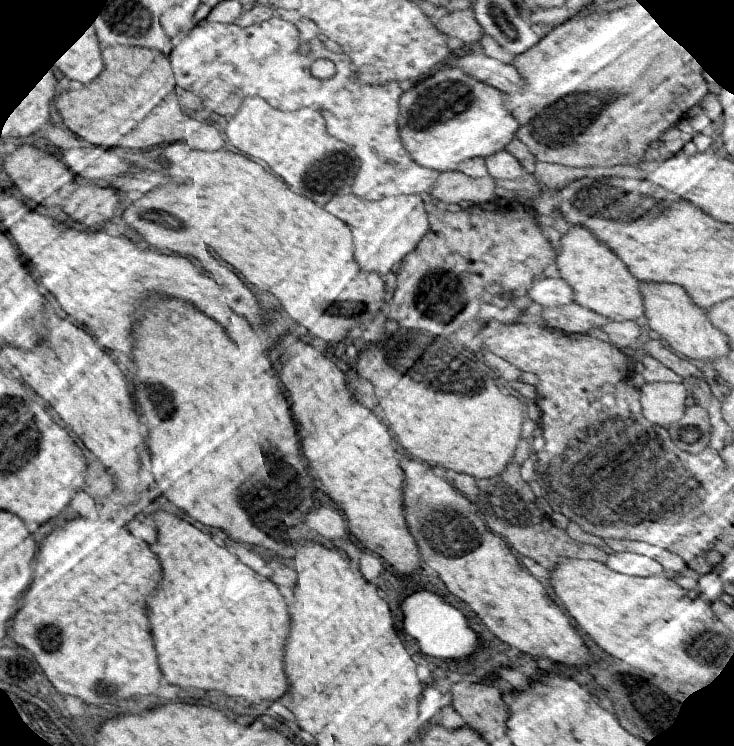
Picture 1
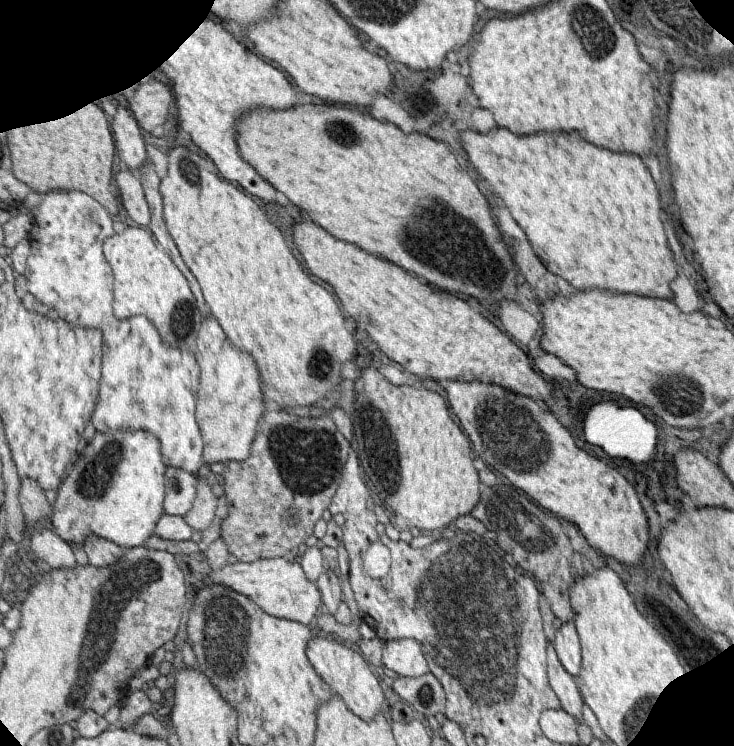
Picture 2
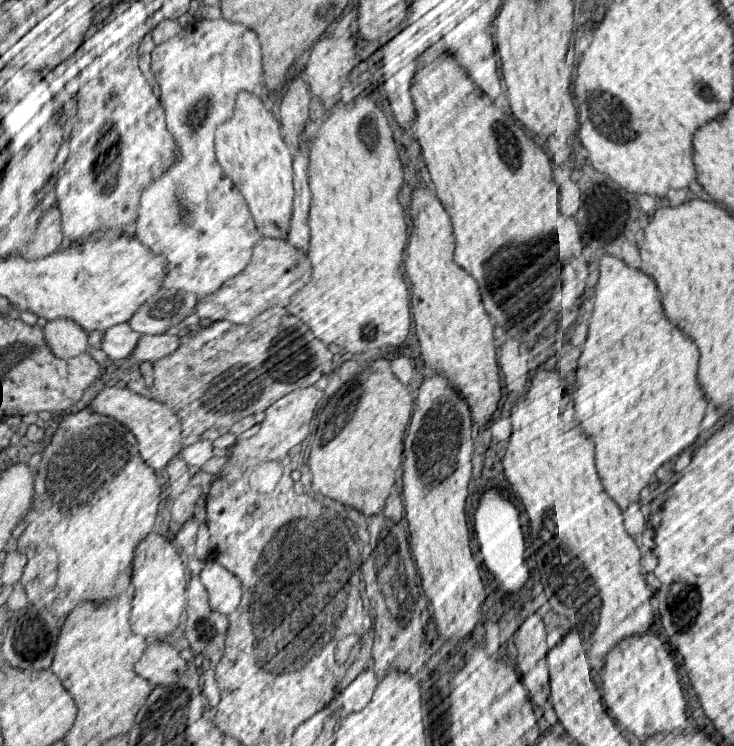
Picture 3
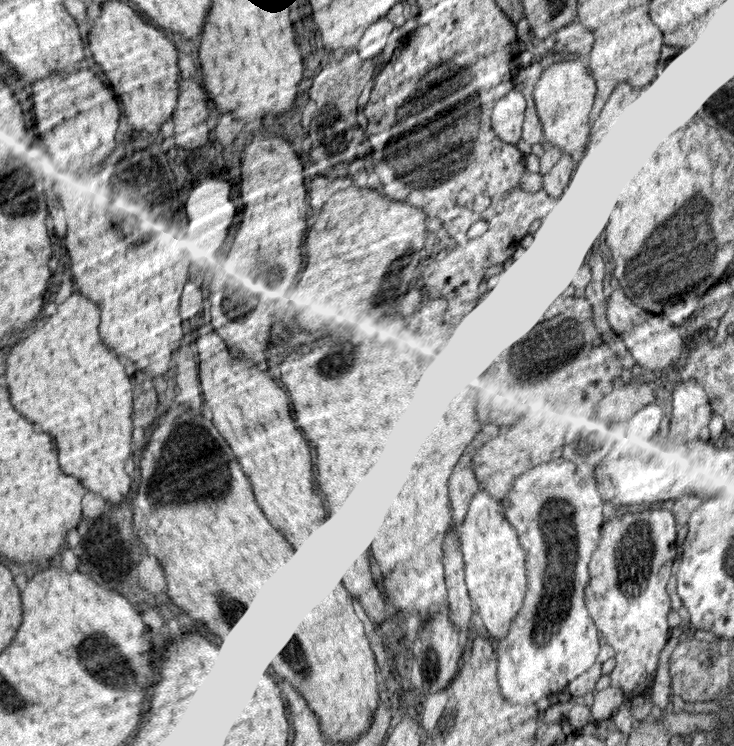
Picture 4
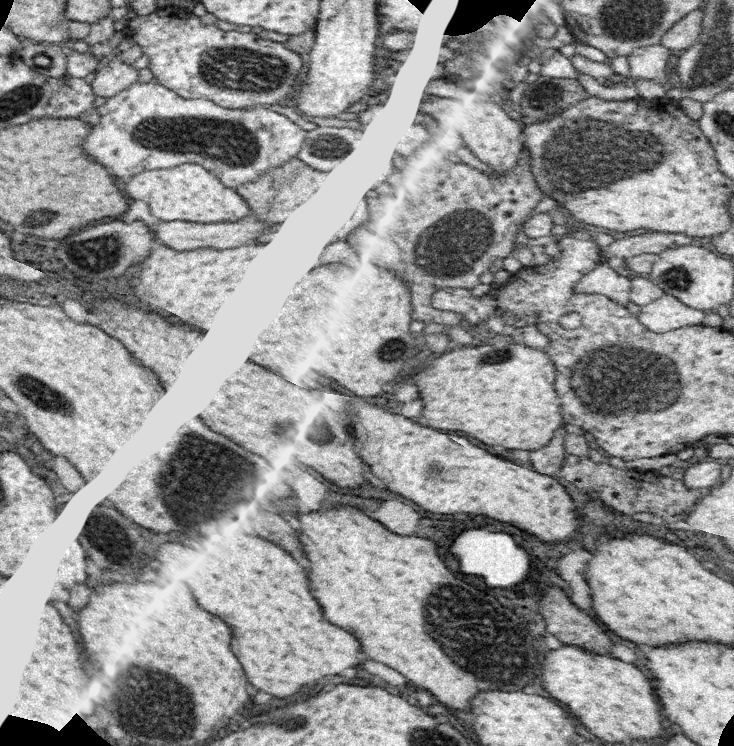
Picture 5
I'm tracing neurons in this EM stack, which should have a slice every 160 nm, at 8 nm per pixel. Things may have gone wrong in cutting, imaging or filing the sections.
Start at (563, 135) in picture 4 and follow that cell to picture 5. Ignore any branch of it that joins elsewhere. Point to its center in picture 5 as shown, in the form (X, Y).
(705, 280)

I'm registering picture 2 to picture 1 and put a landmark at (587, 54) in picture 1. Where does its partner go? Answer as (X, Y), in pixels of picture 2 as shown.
(63, 606)

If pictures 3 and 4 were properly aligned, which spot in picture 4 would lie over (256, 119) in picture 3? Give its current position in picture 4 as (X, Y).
(498, 612)

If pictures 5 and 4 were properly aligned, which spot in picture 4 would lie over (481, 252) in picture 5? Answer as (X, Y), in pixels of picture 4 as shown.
(548, 319)

